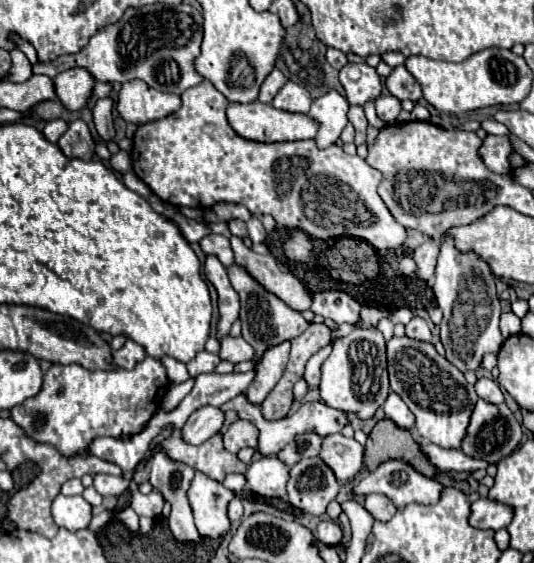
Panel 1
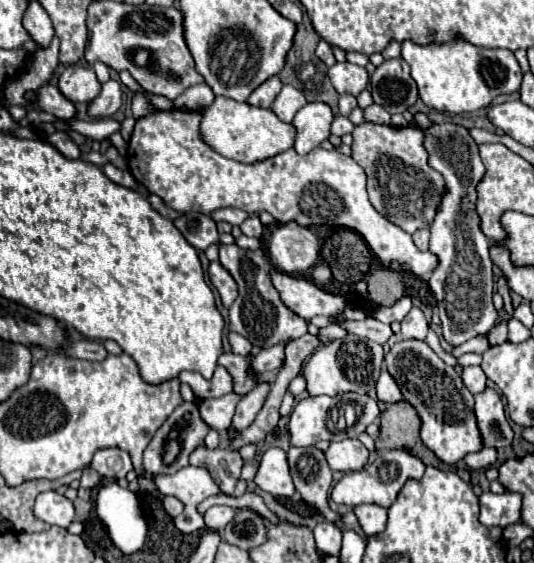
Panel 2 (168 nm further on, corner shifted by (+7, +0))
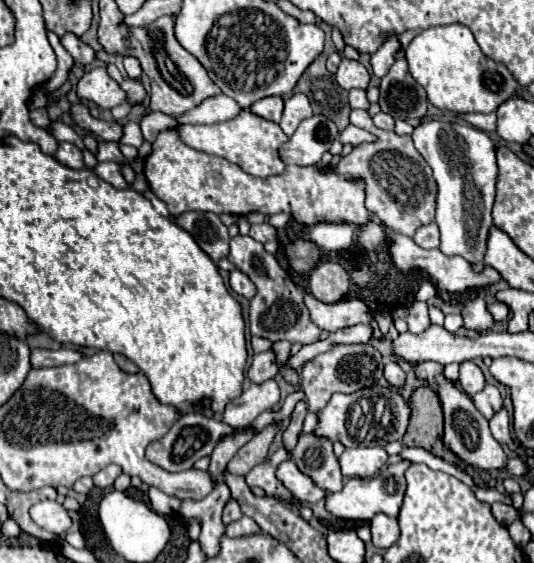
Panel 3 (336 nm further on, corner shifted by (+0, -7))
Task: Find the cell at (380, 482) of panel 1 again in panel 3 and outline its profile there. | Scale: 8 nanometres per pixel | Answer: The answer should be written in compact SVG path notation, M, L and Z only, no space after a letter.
M401 460L397 464L385 466L381 470L381 474L377 474L375 478L349 478L339 492L327 496L327 504L325 504L327 510L333 516L343 518L343 520L363 520L363 522L367 522L377 512L383 512L391 518L397 518L397 512L403 504L403 496L405 496L405 488L407 488L405 472L407 472L409 466L411 466L409 460Z

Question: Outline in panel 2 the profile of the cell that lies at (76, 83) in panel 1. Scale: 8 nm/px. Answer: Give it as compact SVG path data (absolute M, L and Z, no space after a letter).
M68 65L58 79L60 91L74 103L90 103L100 93L100 81L92 67Z

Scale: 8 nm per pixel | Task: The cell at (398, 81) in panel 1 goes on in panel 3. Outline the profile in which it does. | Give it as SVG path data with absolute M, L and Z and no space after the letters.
M395 60L381 78L379 106L395 120L421 120L427 112L427 94L409 74L407 60Z

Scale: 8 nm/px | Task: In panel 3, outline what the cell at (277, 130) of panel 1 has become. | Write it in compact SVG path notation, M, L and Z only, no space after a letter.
M241 110L233 120L211 124L211 126L199 126L199 124L181 126L179 124L179 132L181 132L181 140L187 146L207 152L207 154L221 156L221 158L237 164L241 170L245 170L251 176L267 178L273 174L281 174L285 170L285 164L279 156L279 148L281 148L281 144L285 144L289 140L289 136L281 130L279 124L265 120L249 110Z

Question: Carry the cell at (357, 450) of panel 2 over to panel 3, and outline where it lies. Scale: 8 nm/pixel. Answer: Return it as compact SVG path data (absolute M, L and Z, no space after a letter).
M345 448L339 456L345 478L369 478L377 474L385 462L387 452L383 448Z

